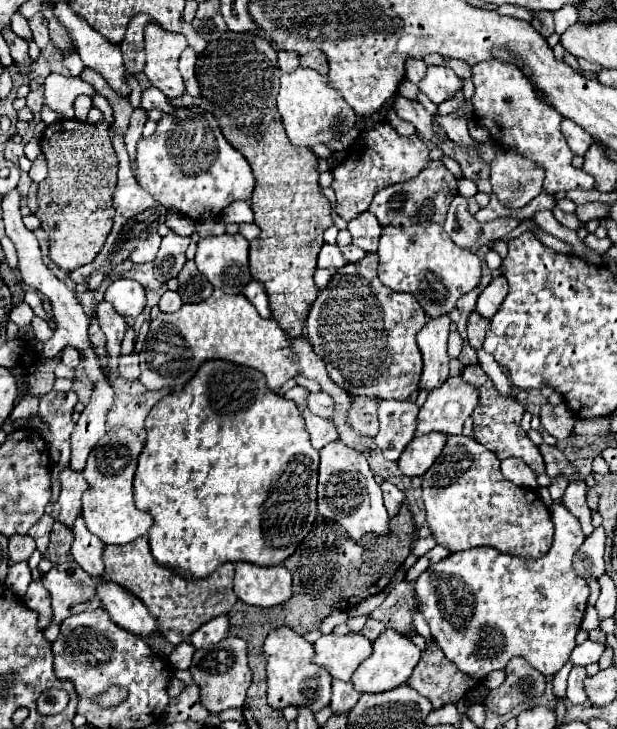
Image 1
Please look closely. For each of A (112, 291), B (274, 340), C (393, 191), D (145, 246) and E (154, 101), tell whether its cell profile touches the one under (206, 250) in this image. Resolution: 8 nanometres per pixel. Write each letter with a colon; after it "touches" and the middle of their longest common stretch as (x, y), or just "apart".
A: apart
B: touches (227, 293)
C: apart
D: apart
E: apart

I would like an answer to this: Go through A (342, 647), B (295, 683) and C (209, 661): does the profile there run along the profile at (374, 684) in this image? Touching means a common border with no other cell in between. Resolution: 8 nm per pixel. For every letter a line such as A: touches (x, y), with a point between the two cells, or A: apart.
A: touches (363, 660)
B: apart
C: apart

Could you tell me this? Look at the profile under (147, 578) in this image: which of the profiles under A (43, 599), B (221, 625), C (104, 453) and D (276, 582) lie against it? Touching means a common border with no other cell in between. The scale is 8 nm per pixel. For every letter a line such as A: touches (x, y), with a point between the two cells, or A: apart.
A: apart
B: touches (206, 623)
C: touches (126, 542)
D: touches (233, 582)

